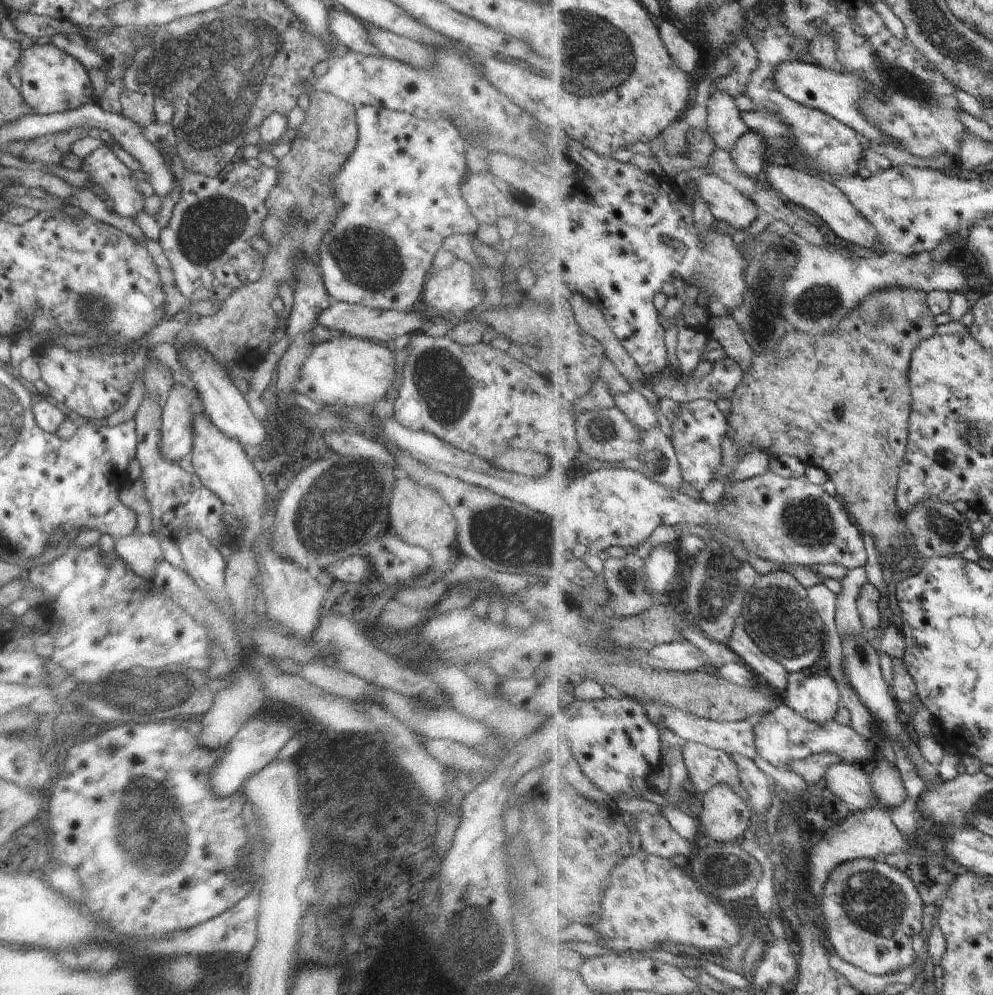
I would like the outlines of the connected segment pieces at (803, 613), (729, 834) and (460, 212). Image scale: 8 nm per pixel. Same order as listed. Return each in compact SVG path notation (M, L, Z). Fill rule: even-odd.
M771 571L748 584L742 604L744 628L761 651L788 673L813 668L823 658L824 624L805 586L785 571Z
M717 784L700 798L703 805L698 820L709 839L716 843L735 843L750 836L753 812L745 798L729 784Z
M355 107L357 139L347 162L331 176L339 212L319 244L318 269L332 302L361 304L371 310L405 312L418 305L427 273L441 243L451 234L475 230L475 218L459 194L465 145L447 120L417 120L407 112Z

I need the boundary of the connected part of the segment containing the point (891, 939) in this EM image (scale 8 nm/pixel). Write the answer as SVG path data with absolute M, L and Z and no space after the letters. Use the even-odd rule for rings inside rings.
M853 860L831 872L823 892L821 913L828 945L842 960L878 976L901 972L915 962L915 940L924 931L927 905L906 873L883 861Z

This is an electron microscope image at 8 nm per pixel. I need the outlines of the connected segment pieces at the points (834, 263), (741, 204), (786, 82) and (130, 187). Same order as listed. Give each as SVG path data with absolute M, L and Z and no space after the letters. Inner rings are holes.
M803 238L793 240L797 266L791 270L785 282L785 302L783 318L793 326L793 331L801 330L811 336L821 336L837 330L839 321L861 302L887 288L917 288L927 294L932 291L965 292L965 274L957 266L947 262L935 264L931 254L923 252L915 257L892 257L881 255L877 258L859 258L845 249L811 245Z
M695 173L694 176L698 194L711 208L713 217L729 224L733 230L744 232L762 213L759 206L734 185L709 174Z
M785 62L775 70L773 74L775 78L775 84L777 88L782 90L785 96L790 100L795 100L799 104L804 104L805 107L811 109L817 109L821 112L829 114L837 118L839 122L853 128L861 138L875 144L887 146L895 146L897 140L893 140L893 136L887 136L883 134L879 128L875 127L875 124L871 124L865 114L861 112L859 108L859 100L863 96L867 96L867 82L861 80L859 76L853 76L853 74L846 74L843 72L835 72L833 70L825 70L821 66L816 66L813 62Z
M106 146L87 154L81 160L81 171L88 173L93 184L101 188L113 204L113 209L107 212L115 212L120 217L136 220L136 215L143 211L144 196L136 190L136 181L130 175L131 170L124 166Z

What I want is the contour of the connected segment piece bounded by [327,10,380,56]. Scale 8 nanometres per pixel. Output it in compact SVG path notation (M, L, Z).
M329 12L328 26L331 35L336 36L348 51L367 55L380 56L379 50L375 50L369 42L367 36L363 34L365 24L357 19L352 19L347 12Z

